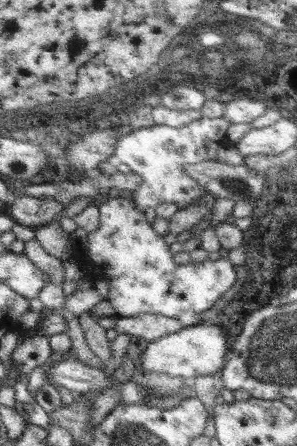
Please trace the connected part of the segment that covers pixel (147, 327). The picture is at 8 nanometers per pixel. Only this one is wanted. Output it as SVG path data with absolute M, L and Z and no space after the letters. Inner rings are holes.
M141 314L140 316L116 318L114 329L117 334L131 334L154 341L155 339L177 332L183 324L177 318L168 318L163 314Z

